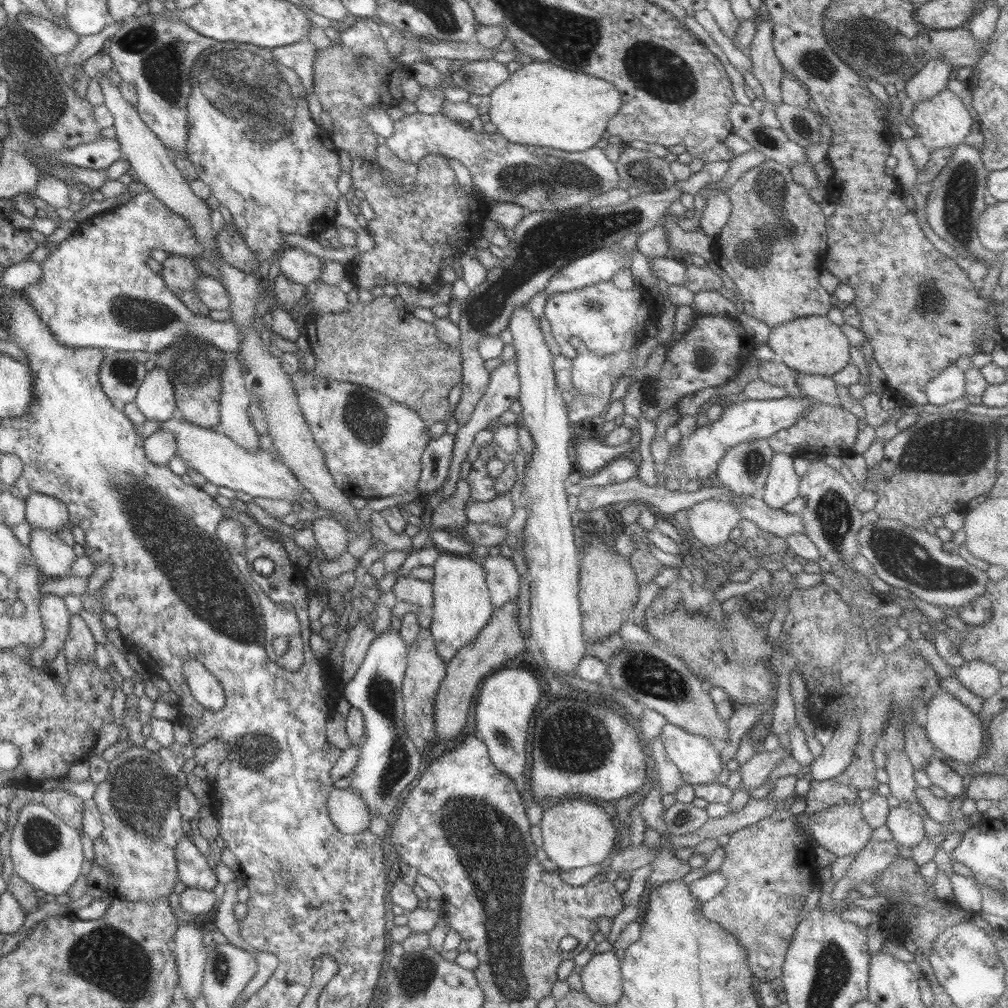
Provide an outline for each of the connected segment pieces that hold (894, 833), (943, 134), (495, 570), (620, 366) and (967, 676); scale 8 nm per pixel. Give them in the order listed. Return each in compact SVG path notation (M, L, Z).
M901 805L889 808L885 828L895 844L909 849L924 837L923 821L917 811Z
M948 89L937 92L932 98L915 103L911 112L912 126L915 128L917 138L928 153L939 148L953 148L964 141L965 136L969 133L972 120L969 111L961 103L961 100L949 92Z
M486 557L480 562L491 606L498 608L503 603L515 602L519 594L520 577L510 558Z
M581 350L571 359L571 388L577 392L563 392L562 399L566 406L566 412L569 414L567 419L569 422L588 422L596 420L610 404L609 393L611 392L611 384L615 378L620 378L628 368L631 368L631 358L628 350L619 350L615 354L609 356L595 356L587 350Z
M963 661L954 669L954 676L961 683L961 686L982 699L991 696L997 689L1001 688L999 671L994 666L981 661Z

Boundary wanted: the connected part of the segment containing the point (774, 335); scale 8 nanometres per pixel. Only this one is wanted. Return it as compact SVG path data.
M826 316L801 317L772 326L764 344L771 348L779 362L801 374L830 377L850 364L848 340Z

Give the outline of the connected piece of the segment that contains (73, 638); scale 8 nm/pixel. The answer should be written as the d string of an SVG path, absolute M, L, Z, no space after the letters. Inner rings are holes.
M69 615L69 627L63 642L66 663L94 662L94 639L79 615Z

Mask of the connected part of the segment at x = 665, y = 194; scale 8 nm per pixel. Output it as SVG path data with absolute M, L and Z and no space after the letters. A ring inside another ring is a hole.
M671 186L669 189L661 192L647 193L642 192L636 196L629 197L627 201L617 204L617 206L605 207L590 207L583 203L581 206L569 208L561 211L539 211L530 212L513 226L513 241L506 249L506 253L501 259L501 264L495 268L486 270L486 280L470 290L470 296L459 302L459 320L456 325L459 329L458 346L461 352L461 395L459 401L453 407L452 416L457 426L463 425L471 416L475 403L481 398L488 382L489 373L483 367L483 359L477 353L477 342L481 340L481 336L495 336L504 330L509 322L509 316L516 309L525 307L528 301L543 287L547 285L547 281L555 272L567 263L589 254L601 248L613 245L620 238L631 232L642 233L649 228L653 228L661 218L666 218L665 210L679 200L681 190L677 186Z

